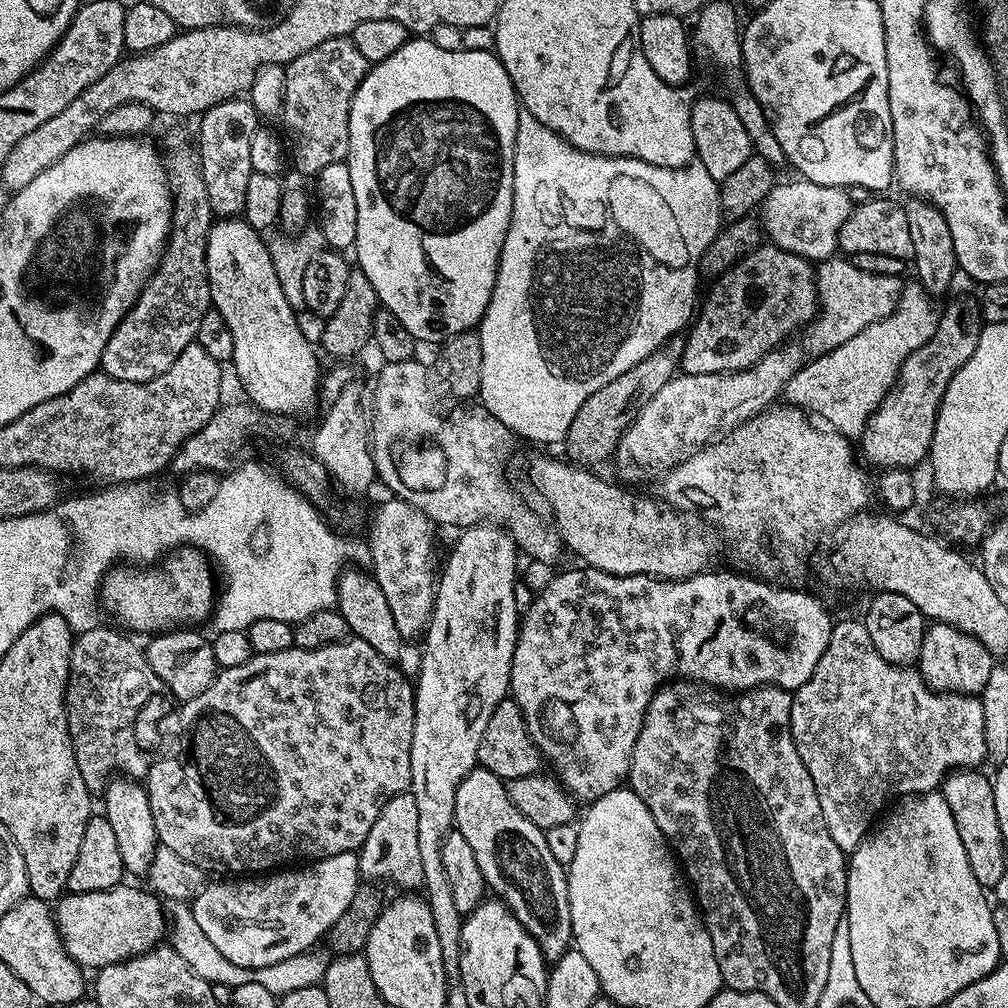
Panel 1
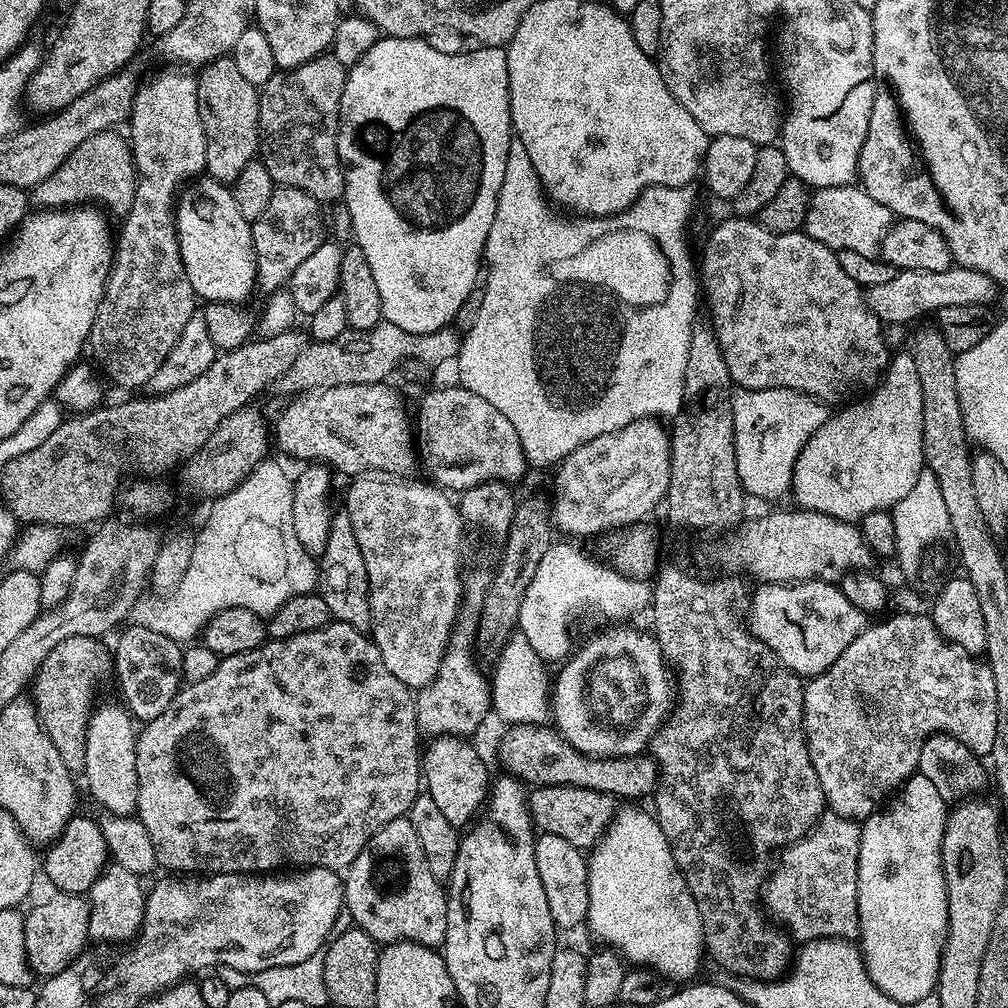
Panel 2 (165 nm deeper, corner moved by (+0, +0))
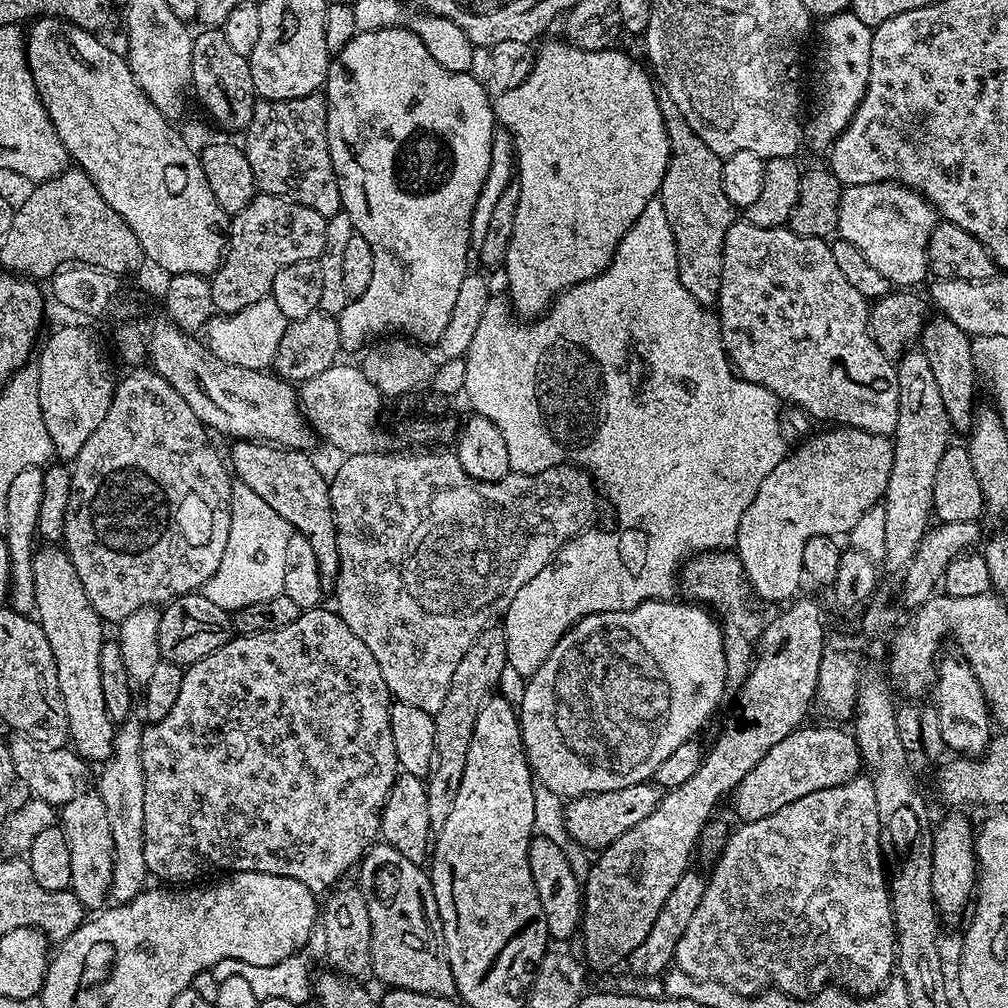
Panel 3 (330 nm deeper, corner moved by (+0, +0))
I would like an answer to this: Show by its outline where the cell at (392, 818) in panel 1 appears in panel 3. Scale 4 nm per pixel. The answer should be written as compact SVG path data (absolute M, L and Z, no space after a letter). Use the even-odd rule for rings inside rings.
M387 842L373 843L358 865L359 872L358 887L366 898L372 927L374 976L388 988L455 997L454 970L450 970L431 875L410 858L402 858L400 851Z

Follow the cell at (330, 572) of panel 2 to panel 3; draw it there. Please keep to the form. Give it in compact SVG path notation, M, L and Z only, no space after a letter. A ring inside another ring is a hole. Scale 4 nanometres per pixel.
M236 440L233 443L232 460L230 456L230 468L235 479L239 483L246 485L258 498L266 498L266 502L277 514L282 514L282 518L292 527L293 533L306 542L310 542L314 549L314 559L318 561L318 574L322 578L322 586L326 590L335 589L336 579L340 573L340 555L338 554L338 534L336 533L336 523L334 522L334 510L330 502L330 480L326 475L320 473L320 468L308 457L307 451L299 448L282 448L278 444L266 444L254 440Z

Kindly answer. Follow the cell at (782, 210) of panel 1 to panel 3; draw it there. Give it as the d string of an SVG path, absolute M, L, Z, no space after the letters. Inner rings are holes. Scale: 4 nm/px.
M890 180L873 184L850 184L840 193L839 239L850 242L887 278L889 285L912 290L929 279L928 243L938 222L938 213L920 193Z

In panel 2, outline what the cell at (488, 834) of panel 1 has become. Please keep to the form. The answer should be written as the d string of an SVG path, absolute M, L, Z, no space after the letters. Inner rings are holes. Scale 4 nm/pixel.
M437 736L427 741L422 752L422 784L426 795L434 798L442 815L457 830L471 825L488 799L490 775L472 742L463 736Z

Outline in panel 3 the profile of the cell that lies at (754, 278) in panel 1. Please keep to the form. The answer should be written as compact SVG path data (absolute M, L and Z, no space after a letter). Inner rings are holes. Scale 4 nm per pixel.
M743 218L737 219L730 226L730 230L726 230L726 242L722 246L722 290L718 301L718 340L722 345L723 351L728 353L728 359L741 380L749 380L758 386L762 386L766 390L770 390L781 401L789 400L792 404L797 404L804 412L809 412L816 420L829 420L827 423L832 426L843 426L845 428L861 428L875 436L891 437L898 426L898 402L900 401L900 391L898 390L898 374L896 373L896 365L885 354L879 346L874 342L872 332L868 329L868 310L870 304L865 300L862 294L858 294L858 290L854 290L854 286L850 286L850 281L842 275L842 270L834 263L834 254L832 253L832 245L825 238L806 238L802 234L794 234L786 226L783 228L763 228L762 226L754 226L749 220Z

